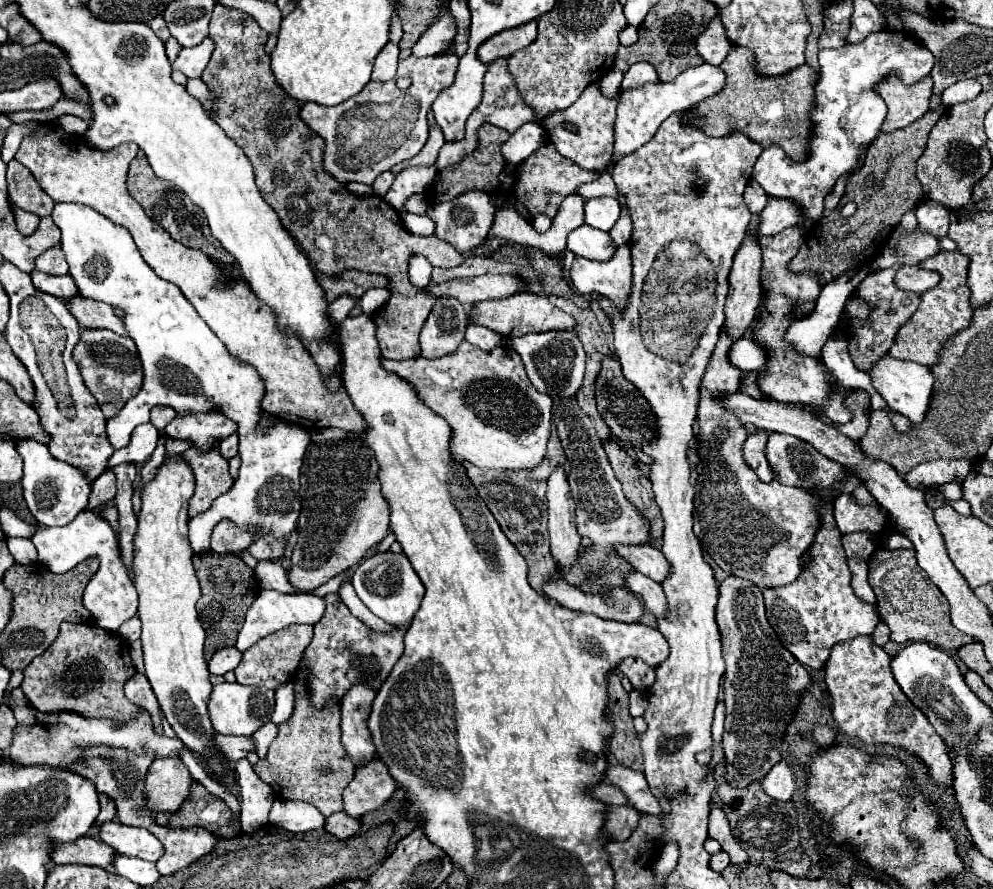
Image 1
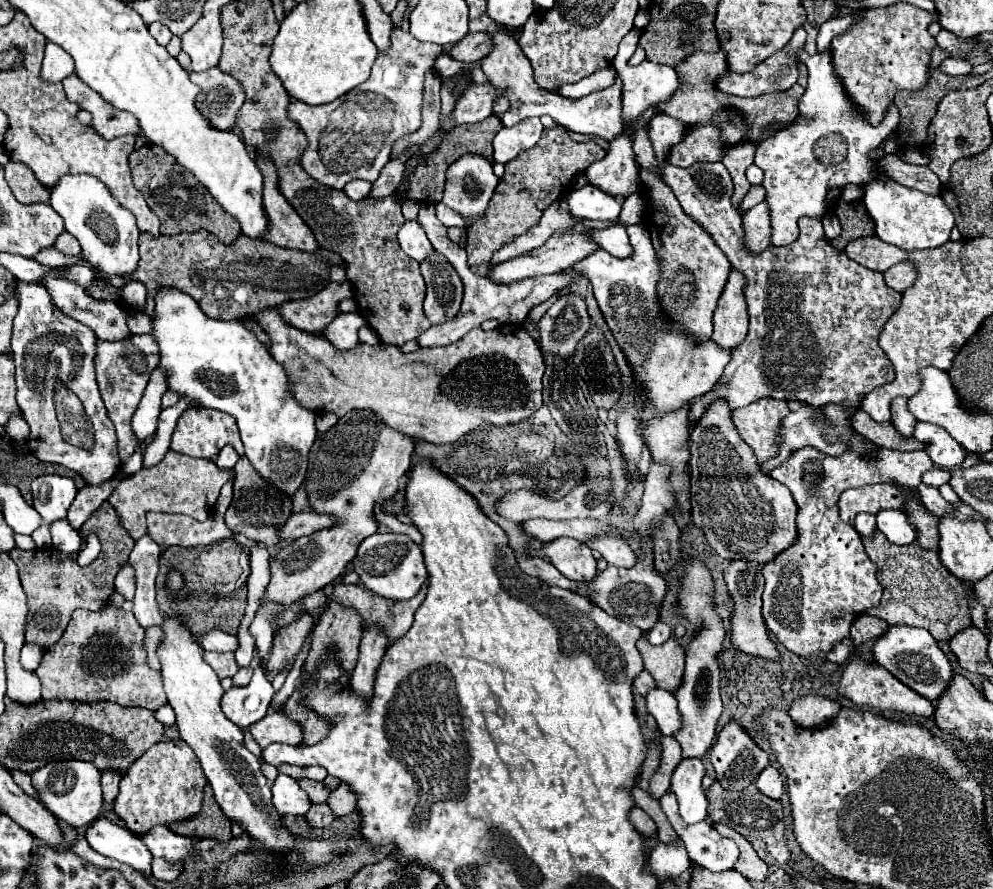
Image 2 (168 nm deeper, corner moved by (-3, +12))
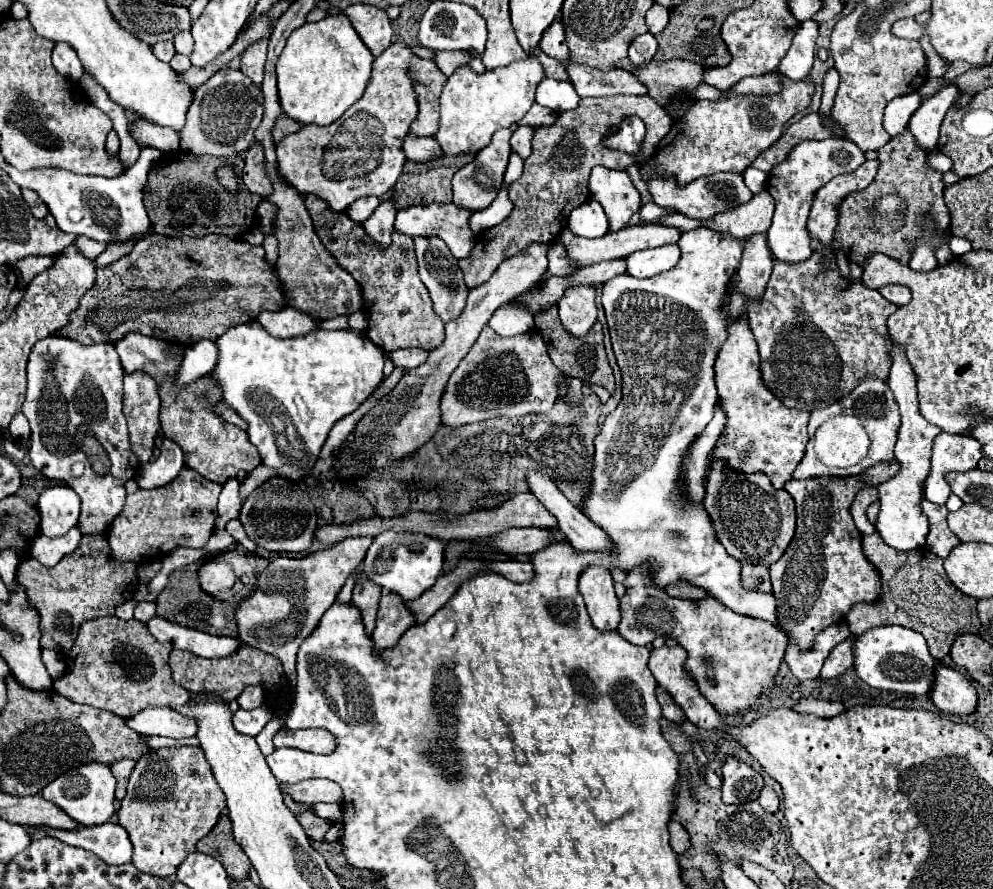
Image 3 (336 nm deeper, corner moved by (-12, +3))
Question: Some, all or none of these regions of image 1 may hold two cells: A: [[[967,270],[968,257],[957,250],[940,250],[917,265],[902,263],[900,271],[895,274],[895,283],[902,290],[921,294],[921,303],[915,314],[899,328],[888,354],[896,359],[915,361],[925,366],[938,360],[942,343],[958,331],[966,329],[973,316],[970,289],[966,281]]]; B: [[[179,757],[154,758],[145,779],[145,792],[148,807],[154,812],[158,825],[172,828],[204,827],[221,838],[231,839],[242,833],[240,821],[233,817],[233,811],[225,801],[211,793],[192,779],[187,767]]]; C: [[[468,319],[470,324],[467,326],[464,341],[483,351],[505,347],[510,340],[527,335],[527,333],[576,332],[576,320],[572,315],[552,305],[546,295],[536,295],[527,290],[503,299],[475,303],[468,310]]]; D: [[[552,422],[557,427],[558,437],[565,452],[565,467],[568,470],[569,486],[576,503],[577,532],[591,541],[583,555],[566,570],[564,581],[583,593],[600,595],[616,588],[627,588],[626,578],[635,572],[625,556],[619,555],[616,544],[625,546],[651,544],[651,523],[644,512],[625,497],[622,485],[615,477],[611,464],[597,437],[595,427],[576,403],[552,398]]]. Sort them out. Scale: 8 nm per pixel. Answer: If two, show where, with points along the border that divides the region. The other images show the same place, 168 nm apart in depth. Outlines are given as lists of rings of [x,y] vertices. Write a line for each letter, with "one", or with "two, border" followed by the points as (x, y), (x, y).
A: two, border (919, 265), (934, 270), (940, 276), (937, 284), (921, 294)
B: two, border (192, 779), (184, 801), (176, 810), (158, 810), (154, 812)
C: two, border (470, 324), (475, 323), (486, 326), (490, 330), (501, 334), (508, 341)
D: one

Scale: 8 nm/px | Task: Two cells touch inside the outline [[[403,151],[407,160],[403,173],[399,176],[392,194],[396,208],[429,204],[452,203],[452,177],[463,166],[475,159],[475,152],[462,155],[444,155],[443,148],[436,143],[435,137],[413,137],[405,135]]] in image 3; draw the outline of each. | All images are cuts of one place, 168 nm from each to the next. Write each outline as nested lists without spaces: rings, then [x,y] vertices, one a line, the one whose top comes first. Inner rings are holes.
[[[405,135],[403,151],[407,161],[429,163],[444,155],[443,148],[436,143],[435,137],[413,137]]]
[[[475,152],[462,155],[443,155],[429,163],[415,163],[407,161],[403,173],[399,176],[392,194],[395,196],[396,208],[429,204],[452,203],[452,177],[463,166],[475,159]]]

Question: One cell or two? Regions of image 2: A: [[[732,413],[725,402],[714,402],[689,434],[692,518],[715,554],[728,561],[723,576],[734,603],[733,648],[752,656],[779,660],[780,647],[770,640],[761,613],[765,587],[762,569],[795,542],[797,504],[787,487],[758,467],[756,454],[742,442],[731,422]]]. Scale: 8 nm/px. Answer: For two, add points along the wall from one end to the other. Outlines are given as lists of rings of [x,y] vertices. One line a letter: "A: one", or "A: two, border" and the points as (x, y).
A: two, border (728, 561), (730, 559), (743, 559), (763, 565)

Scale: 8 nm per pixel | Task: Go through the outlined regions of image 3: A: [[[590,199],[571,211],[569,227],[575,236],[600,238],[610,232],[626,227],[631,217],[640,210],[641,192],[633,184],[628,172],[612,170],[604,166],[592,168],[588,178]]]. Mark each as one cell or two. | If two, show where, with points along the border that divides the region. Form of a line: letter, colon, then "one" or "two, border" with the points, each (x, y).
A: two, border (591, 198), (602, 208), (608, 220), (610, 230)

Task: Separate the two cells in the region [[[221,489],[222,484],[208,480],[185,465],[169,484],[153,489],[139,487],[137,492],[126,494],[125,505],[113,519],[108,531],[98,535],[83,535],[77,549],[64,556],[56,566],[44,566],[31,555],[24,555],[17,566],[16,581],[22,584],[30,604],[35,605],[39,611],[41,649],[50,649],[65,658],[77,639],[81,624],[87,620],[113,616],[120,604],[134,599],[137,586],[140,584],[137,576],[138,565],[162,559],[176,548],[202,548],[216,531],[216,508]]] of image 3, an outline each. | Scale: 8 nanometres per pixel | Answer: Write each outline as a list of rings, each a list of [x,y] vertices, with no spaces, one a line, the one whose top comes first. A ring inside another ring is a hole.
[[[185,465],[169,484],[153,489],[139,487],[137,492],[126,494],[122,511],[107,531],[112,559],[142,565],[162,559],[176,548],[202,548],[216,531],[216,508],[221,489],[222,484],[208,480]]]
[[[102,532],[98,535],[83,535],[77,549],[73,553],[64,556],[53,567],[44,566],[38,560],[32,558],[31,555],[24,555],[19,566],[17,566],[16,581],[18,584],[22,584],[24,591],[27,592],[30,604],[35,605],[35,608],[39,611],[41,649],[50,649],[65,658],[75,639],[77,639],[81,624],[84,624],[87,620],[113,616],[120,604],[134,599],[137,586],[140,584],[137,568],[137,563],[112,559],[107,532]]]

